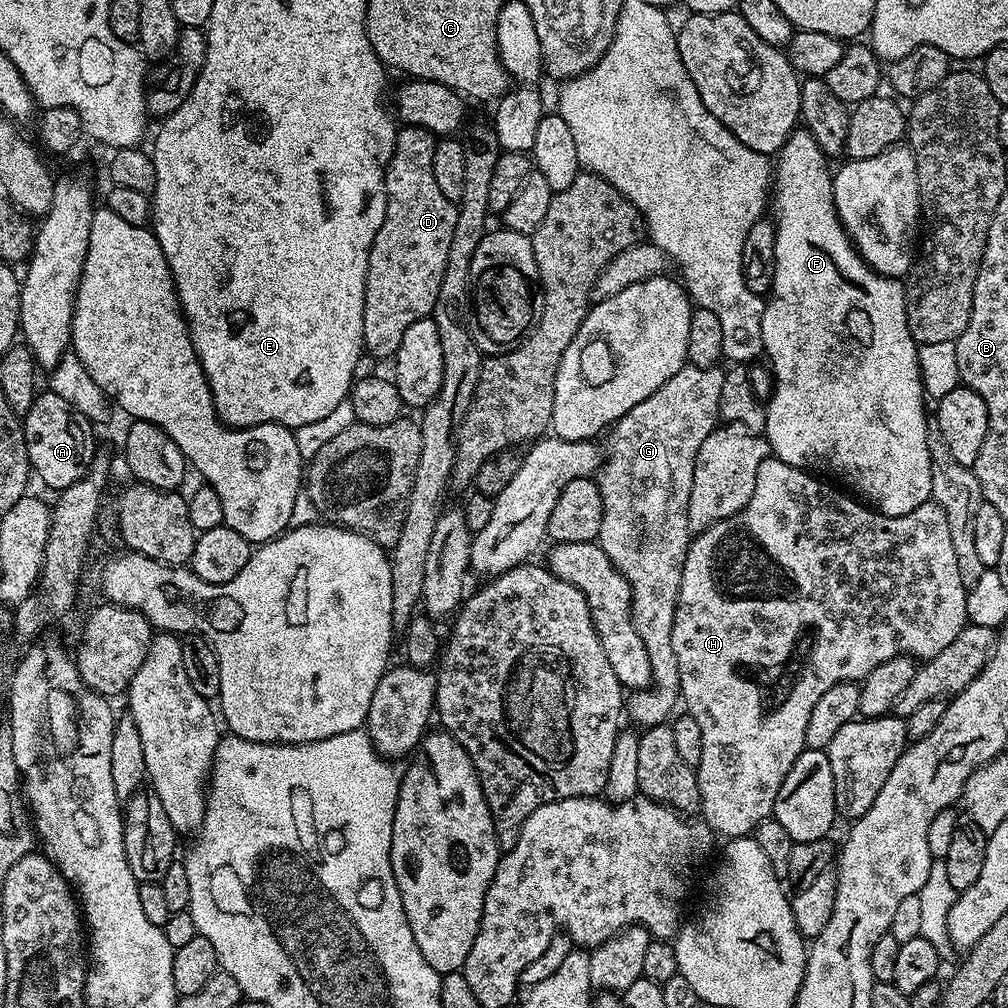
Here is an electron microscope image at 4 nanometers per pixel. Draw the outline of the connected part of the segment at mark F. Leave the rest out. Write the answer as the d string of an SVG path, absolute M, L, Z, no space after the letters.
M797 130L788 135L788 141L780 147L778 155L774 160L774 179L770 185L770 220L775 225L776 237L774 238L774 258L773 258L773 274L771 291L766 296L766 303L764 306L764 313L762 314L762 342L764 343L763 355L768 356L768 360L772 363L772 372L776 375L776 393L772 396L772 401L768 404L768 413L764 416L763 435L768 441L768 447L771 455L777 456L782 462L786 462L795 468L803 468L804 471L813 474L823 474L825 477L831 478L833 481L839 482L845 489L851 490L853 493L859 494L865 501L870 502L871 507L875 511L882 513L884 516L901 516L902 514L910 514L910 510L918 510L918 506L929 503L932 494L932 483L930 482L930 474L932 473L932 450L930 447L930 435L928 436L928 428L930 432L930 416L924 413L924 400L926 401L926 385L924 379L920 377L920 349L916 343L915 338L910 334L910 326L906 318L906 298L904 297L904 284L895 276L883 276L877 272L873 272L871 266L860 257L856 250L856 245L852 243L848 236L848 231L842 226L842 222L836 213L834 206L834 194L832 193L832 178L834 175L833 169L830 167L829 157L825 156L824 151L814 142L812 135L806 130Z

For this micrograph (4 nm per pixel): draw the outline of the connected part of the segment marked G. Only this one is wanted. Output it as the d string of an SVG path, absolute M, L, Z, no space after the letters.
M685 366L667 380L646 402L638 402L634 410L625 415L610 429L612 441L606 444L606 459L598 469L600 486L600 549L610 562L626 578L632 591L632 621L646 646L646 654L652 667L653 690L636 690L627 697L626 716L641 729L653 728L665 723L673 715L672 707L680 696L678 658L674 658L674 614L680 601L682 570L686 562L690 533L688 530L688 503L694 482L694 466L702 442L718 426L720 399L724 372L719 367L693 368Z

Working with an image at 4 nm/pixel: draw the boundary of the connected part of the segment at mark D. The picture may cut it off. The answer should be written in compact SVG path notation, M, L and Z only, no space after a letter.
M404 126L396 133L394 150L384 175L386 194L386 218L374 234L374 242L368 251L368 273L364 291L364 351L370 357L395 357L402 346L402 334L414 326L414 322L431 317L434 302L438 298L438 286L442 286L442 274L446 270L446 254L450 254L450 242L454 239L454 222L458 222L457 205L434 182L434 150L438 140L433 133L419 126Z

